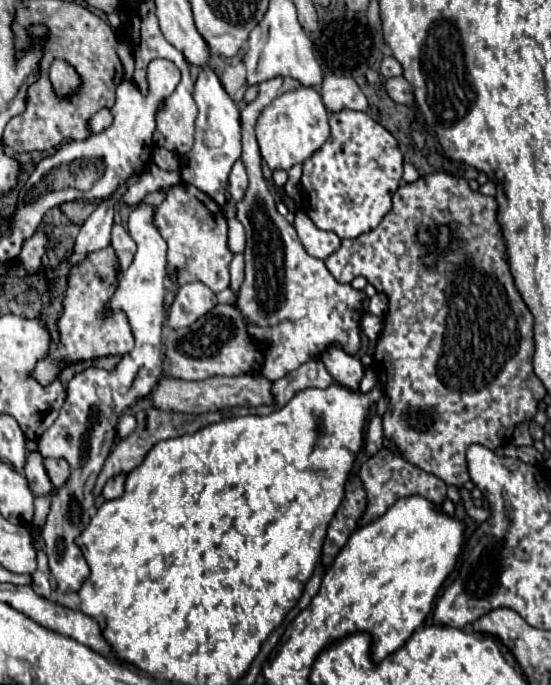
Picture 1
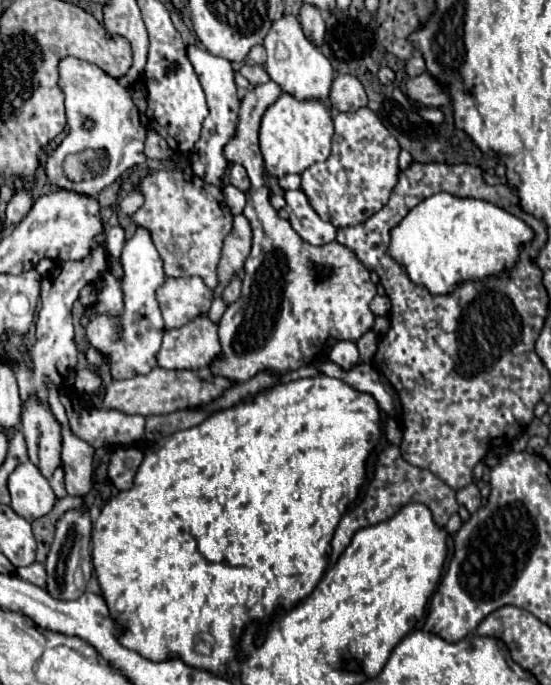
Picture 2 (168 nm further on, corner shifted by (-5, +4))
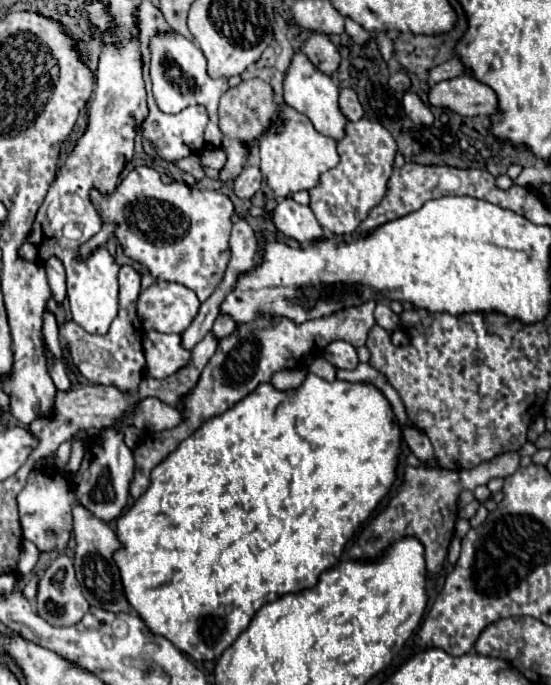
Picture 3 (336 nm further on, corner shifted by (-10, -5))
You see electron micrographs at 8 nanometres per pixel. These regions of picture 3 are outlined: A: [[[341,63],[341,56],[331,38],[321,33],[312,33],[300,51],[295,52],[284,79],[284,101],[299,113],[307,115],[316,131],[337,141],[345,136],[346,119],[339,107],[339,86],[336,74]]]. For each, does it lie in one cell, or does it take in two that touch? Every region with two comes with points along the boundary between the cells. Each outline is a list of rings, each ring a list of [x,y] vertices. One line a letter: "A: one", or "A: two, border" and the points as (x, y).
A: two, border (300, 50), (319, 70), (333, 76)

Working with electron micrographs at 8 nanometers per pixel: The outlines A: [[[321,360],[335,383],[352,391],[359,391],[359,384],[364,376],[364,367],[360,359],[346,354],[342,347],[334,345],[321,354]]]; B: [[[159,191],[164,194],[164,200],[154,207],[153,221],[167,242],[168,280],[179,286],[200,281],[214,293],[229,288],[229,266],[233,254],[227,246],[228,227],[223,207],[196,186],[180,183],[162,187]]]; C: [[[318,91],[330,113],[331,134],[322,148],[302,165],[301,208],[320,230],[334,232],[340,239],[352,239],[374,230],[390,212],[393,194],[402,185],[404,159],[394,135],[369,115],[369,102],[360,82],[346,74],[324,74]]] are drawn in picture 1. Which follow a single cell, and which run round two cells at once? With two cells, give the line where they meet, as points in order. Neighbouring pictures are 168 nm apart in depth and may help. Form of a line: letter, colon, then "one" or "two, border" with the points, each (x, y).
A: one
B: one
C: two, border (367, 112), (345, 108), (330, 114)

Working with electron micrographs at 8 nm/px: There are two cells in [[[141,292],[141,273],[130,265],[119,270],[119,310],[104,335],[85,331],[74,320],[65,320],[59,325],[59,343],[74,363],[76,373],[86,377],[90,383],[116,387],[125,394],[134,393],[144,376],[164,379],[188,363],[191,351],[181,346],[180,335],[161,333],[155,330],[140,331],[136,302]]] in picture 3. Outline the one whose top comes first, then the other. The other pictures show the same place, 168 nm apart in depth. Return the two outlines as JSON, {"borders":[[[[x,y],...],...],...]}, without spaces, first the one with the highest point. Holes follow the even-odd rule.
{"borders":[[[[130,265],[119,270],[119,310],[104,335],[85,331],[74,320],[65,320],[59,325],[59,343],[74,363],[76,373],[86,377],[90,383],[116,387],[125,394],[134,393],[145,376],[145,355],[142,348],[143,332],[138,327],[136,302],[141,292],[141,273]]],[[[145,330],[141,340],[145,355],[145,376],[164,379],[188,363],[191,351],[181,346],[180,335]]]]}

